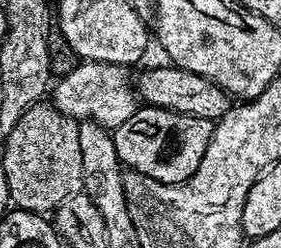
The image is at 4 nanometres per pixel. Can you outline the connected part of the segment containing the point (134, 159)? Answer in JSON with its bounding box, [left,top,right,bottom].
[114,105,212,183]

